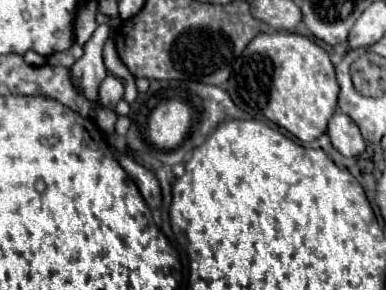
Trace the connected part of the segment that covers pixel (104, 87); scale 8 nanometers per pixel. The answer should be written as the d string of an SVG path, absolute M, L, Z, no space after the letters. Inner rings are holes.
M108 75L100 85L100 103L106 107L116 107L116 103L124 97L124 85L118 77Z

